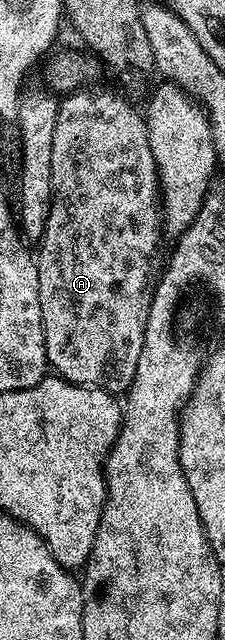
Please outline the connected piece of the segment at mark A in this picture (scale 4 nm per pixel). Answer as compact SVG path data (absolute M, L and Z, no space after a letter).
M80 87L78 90L64 95L59 100L59 113L57 114L57 130L53 130L53 150L51 151L51 169L53 170L53 186L51 187L51 209L49 210L49 222L45 222L45 234L37 242L39 256L37 252L37 263L39 265L39 297L41 298L41 322L43 323L43 333L45 334L45 350L47 351L47 362L50 371L54 375L60 376L62 380L67 380L70 384L79 384L82 388L100 388L112 394L126 393L133 382L133 374L137 374L137 358L141 358L141 342L145 338L145 322L147 321L147 311L151 305L151 292L149 285L152 283L151 267L155 264L155 251L159 248L159 236L163 227L161 215L161 197L159 195L159 171L153 162L153 150L149 150L149 138L147 137L147 122L142 111L139 112L123 96L118 96L115 92L106 92L105 89Z

